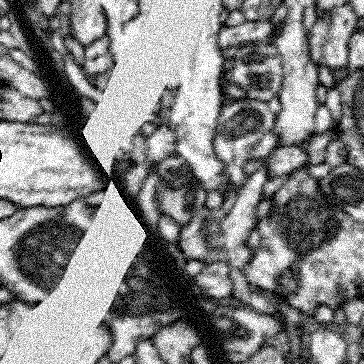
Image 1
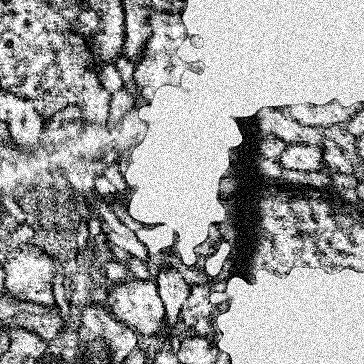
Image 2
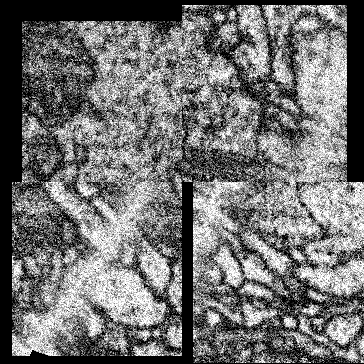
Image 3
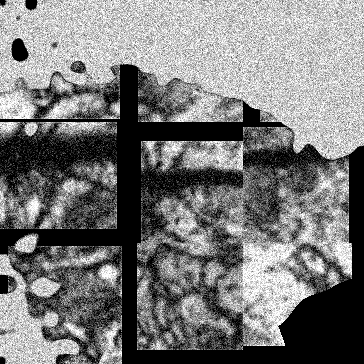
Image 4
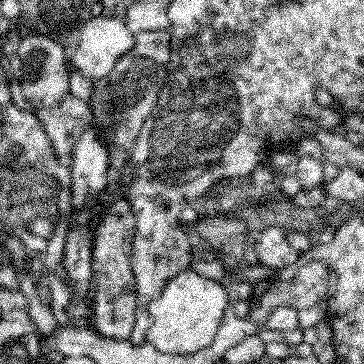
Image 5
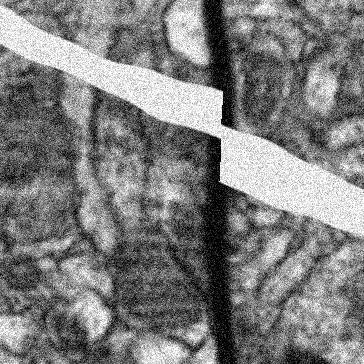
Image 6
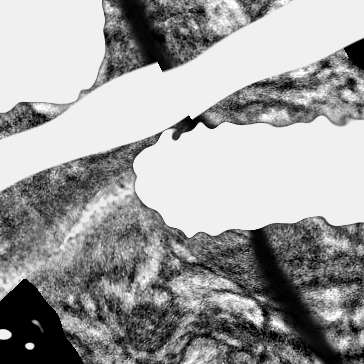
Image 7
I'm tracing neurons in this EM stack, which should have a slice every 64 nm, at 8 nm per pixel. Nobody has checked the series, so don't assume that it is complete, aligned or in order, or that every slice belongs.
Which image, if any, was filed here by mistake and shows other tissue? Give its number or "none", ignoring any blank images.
1

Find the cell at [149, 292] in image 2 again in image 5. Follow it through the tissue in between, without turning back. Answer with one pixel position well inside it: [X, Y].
[102, 40]

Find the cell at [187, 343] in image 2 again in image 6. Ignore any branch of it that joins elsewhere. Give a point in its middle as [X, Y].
[205, 362]

